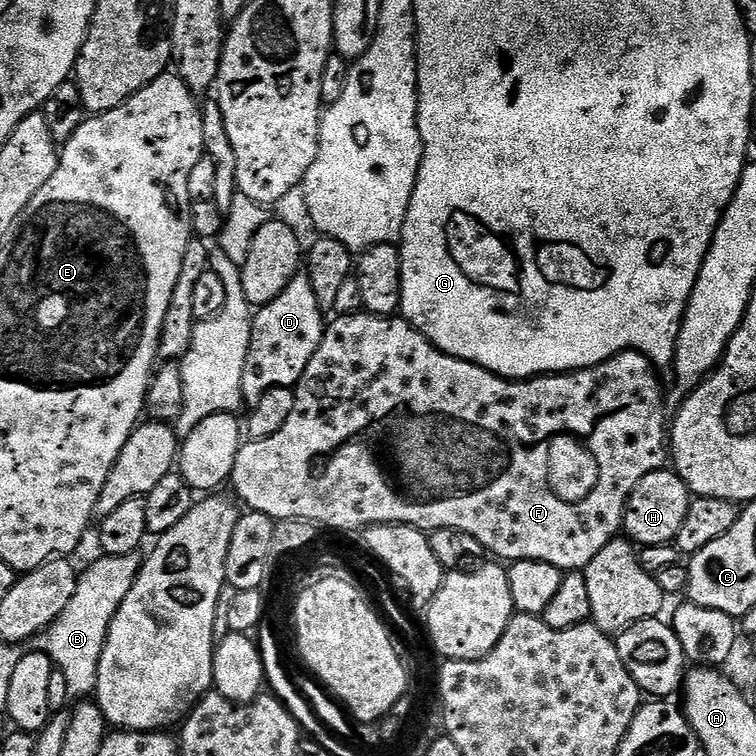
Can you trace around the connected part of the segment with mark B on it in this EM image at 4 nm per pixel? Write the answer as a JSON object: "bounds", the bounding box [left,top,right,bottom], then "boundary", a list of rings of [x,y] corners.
{"bounds":[42,554,142,698],"boundary":[[[136,554],[101,555],[99,559],[94,561],[85,572],[83,569],[79,573],[80,581],[78,590],[74,590],[74,598],[70,598],[66,610],[58,614],[58,618],[42,636],[43,651],[48,653],[55,671],[66,674],[68,695],[72,698],[88,698],[95,693],[98,662],[106,646],[110,622],[114,622],[114,614],[118,614],[122,602],[126,602],[126,594],[130,594],[142,563],[141,557]]]}

